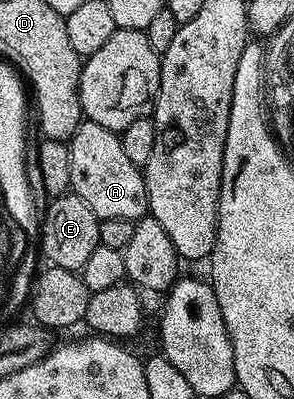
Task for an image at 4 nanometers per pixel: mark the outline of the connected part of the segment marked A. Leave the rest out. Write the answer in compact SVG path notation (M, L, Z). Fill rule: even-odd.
M83 120L67 143L71 152L71 190L97 213L98 219L122 218L136 222L149 214L149 197L142 167L131 164L114 131Z

